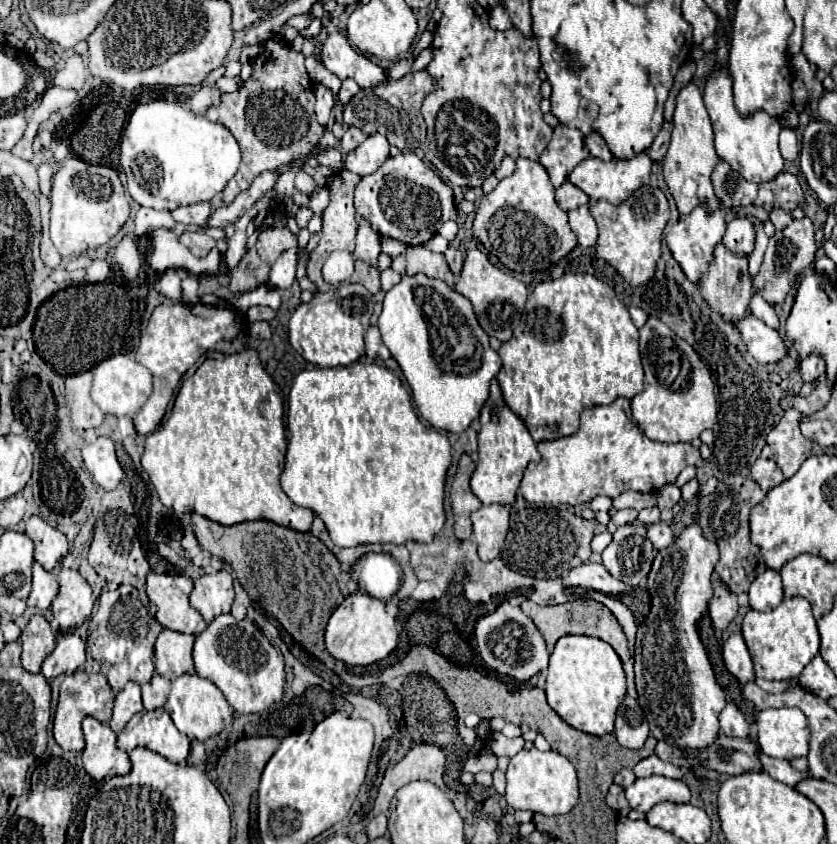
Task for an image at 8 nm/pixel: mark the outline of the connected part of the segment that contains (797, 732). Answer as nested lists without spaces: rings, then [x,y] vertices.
[[[769,708],[757,716],[757,742],[763,754],[791,760],[809,752],[809,724],[799,708]]]

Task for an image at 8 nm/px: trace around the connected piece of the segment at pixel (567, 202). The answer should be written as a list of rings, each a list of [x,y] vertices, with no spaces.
[[[565,182],[557,188],[555,200],[557,200],[559,208],[565,210],[565,212],[569,212],[573,208],[579,208],[583,204],[589,204],[589,196],[583,190],[579,190],[577,186],[573,186],[571,182]]]

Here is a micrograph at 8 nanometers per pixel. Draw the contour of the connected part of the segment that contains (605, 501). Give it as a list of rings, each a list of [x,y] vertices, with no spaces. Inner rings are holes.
[[[595,498],[595,500],[591,502],[591,508],[593,508],[593,510],[605,510],[609,516],[615,516],[615,512],[617,512],[611,498]]]

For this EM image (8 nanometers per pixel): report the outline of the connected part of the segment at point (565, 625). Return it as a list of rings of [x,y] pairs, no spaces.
[[[587,598],[587,600],[573,600],[573,602],[567,602],[567,604],[559,604],[559,606],[539,606],[539,604],[531,602],[531,600],[525,600],[521,604],[521,610],[525,614],[529,614],[529,618],[537,624],[537,628],[545,636],[545,642],[547,642],[549,652],[553,652],[553,646],[555,646],[555,642],[561,636],[567,636],[567,634],[585,634],[585,636],[601,638],[607,644],[611,644],[611,648],[619,654],[621,662],[627,662],[629,656],[631,656],[629,654],[629,648],[627,648],[625,634],[621,630],[621,624],[611,614],[611,610],[607,606],[603,606],[601,602],[595,602],[595,600]]]

